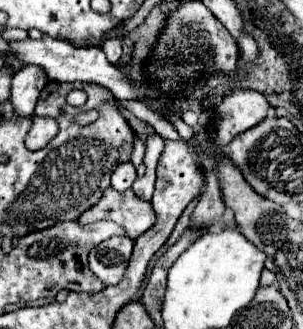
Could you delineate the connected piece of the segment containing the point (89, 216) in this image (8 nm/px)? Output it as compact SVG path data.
M108 187L102 199L78 217L78 223L86 225L102 219L110 219L122 225L128 237L138 239L144 231L148 231L156 223L156 213L152 209L152 203L134 195L132 189L118 193L112 187Z

